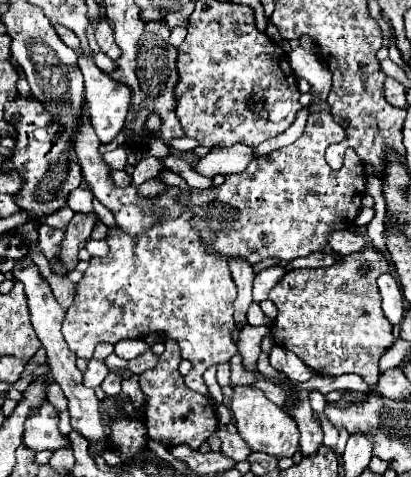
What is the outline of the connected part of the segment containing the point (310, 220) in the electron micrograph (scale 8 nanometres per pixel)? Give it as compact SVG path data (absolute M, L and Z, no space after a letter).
M84 112L82 126L76 132L74 150L76 150L78 162L82 166L82 174L90 182L94 196L114 214L118 226L124 232L128 232L130 236L138 236L138 234L146 232L148 228L154 226L154 222L176 220L184 210L190 210L194 214L190 224L198 230L200 242L204 244L206 252L214 252L226 260L242 258L242 260L248 260L250 264L256 264L266 258L278 258L278 260L290 262L298 256L308 256L310 252L320 252L328 244L330 232L348 230L354 224L354 218L360 212L360 200L366 194L364 164L362 164L362 160L358 160L358 154L352 148L346 150L346 162L344 162L342 170L332 170L324 160L326 148L330 144L342 142L342 140L346 140L346 130L338 122L332 120L332 114L314 112L308 118L304 134L294 144L252 160L244 172L226 176L222 186L212 186L212 188L204 188L204 190L192 188L190 192L184 192L178 186L168 186L162 194L152 196L152 198L138 196L138 188L134 188L134 186L118 188L110 182L108 166L104 164L104 160L98 152L100 140L98 140L94 128L90 126L88 112Z

